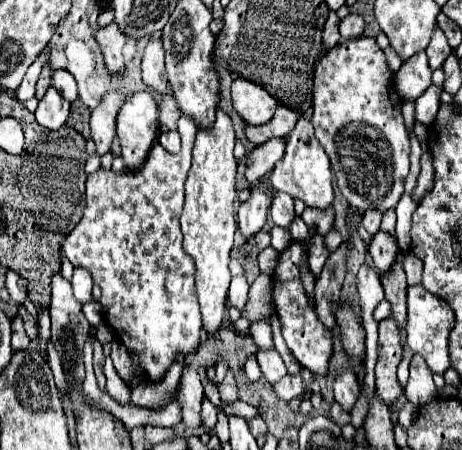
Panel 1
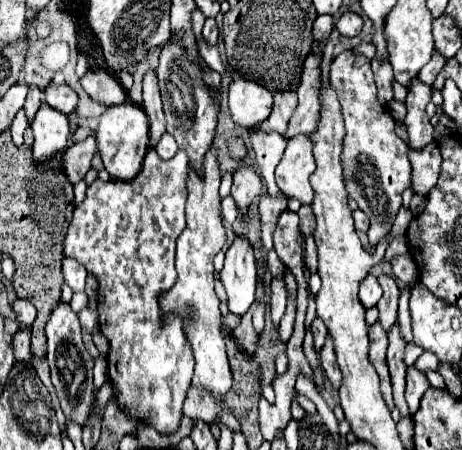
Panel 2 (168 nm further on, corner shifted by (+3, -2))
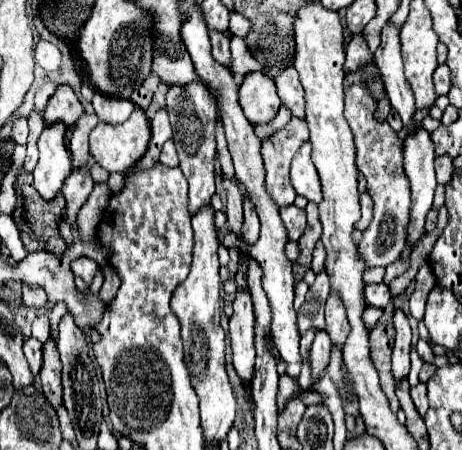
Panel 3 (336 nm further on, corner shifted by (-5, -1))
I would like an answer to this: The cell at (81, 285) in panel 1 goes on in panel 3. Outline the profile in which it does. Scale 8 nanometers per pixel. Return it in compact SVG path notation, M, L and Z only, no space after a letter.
M80 257L80 259L72 261L72 271L74 271L74 275L76 275L76 277L84 279L84 283L86 283L86 285L90 285L90 283L92 283L92 279L94 279L94 275L96 275L96 271L98 271L98 265L96 265L96 261L94 261L94 259Z

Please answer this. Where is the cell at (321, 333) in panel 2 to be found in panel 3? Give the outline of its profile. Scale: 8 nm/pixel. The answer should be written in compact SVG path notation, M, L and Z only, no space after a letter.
M318 331L318 333L316 333L316 339L314 339L314 343L312 343L312 349L310 349L312 379L316 379L316 377L318 377L318 375L328 367L330 351L332 351L330 337L328 337L324 331Z

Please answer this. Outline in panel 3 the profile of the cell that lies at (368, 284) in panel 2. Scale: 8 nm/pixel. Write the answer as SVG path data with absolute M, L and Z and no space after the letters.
M380 283L380 285L366 285L366 301L368 305L372 307L380 307L384 309L388 303L390 303L390 289L386 283Z

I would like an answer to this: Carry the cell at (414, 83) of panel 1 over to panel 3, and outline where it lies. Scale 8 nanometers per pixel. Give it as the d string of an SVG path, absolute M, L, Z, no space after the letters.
M418 127L418 131L404 141L404 169L408 173L412 191L408 241L414 245L424 235L424 219L432 209L434 189L438 185L434 175L432 135L424 127Z

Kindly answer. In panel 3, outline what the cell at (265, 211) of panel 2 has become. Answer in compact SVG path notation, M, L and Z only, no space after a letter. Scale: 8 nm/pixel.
M292 117L282 131L272 139L262 143L262 159L266 169L266 191L278 207L288 207L294 203L296 191L290 185L290 161L300 145L308 141L308 123L306 119Z

